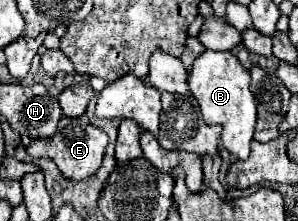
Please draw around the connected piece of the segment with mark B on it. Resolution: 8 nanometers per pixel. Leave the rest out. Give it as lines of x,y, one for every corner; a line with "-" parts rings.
203,51
191,71
189,71
189,89
201,107
201,115
207,125
223,125
221,141
225,149
237,159
249,157
249,143
255,131
255,97
249,89
251,75
231,51

